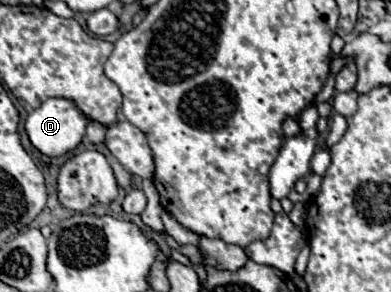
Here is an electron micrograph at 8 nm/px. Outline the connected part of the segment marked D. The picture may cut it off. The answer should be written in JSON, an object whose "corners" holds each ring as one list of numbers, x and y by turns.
{"corners":[[47,98,37,110,33,110,27,120,25,120,25,130,29,134,31,144,45,156,55,158,55,156,63,156,71,150,77,148,77,144,83,140,85,136,85,126,87,126,87,116,83,116,77,106,71,100,65,98]]}

